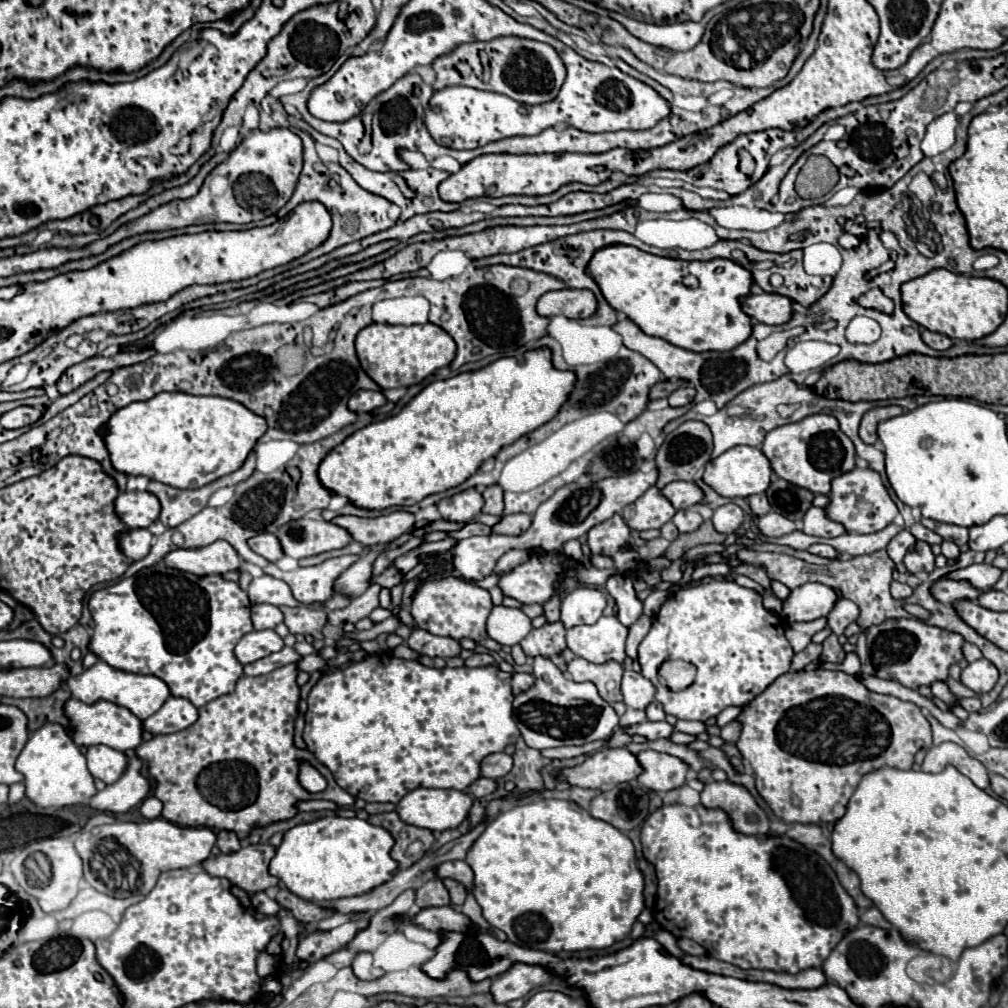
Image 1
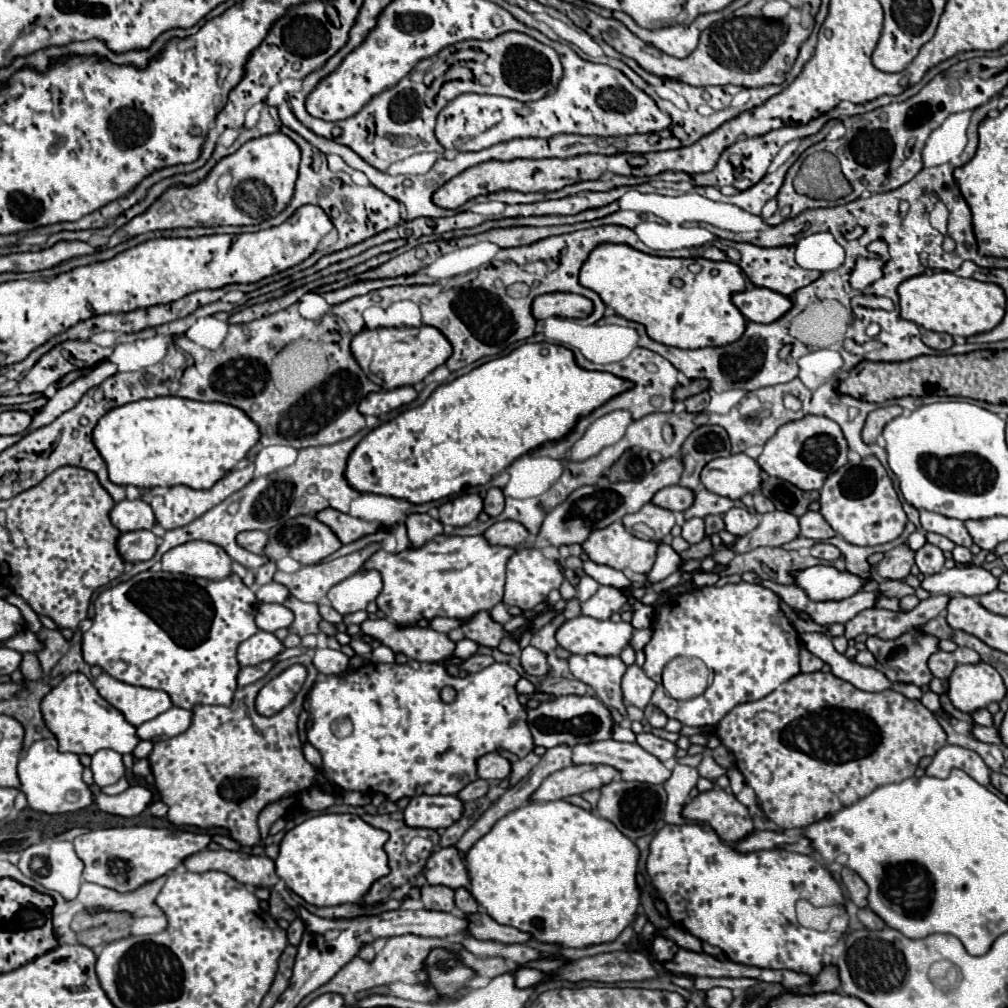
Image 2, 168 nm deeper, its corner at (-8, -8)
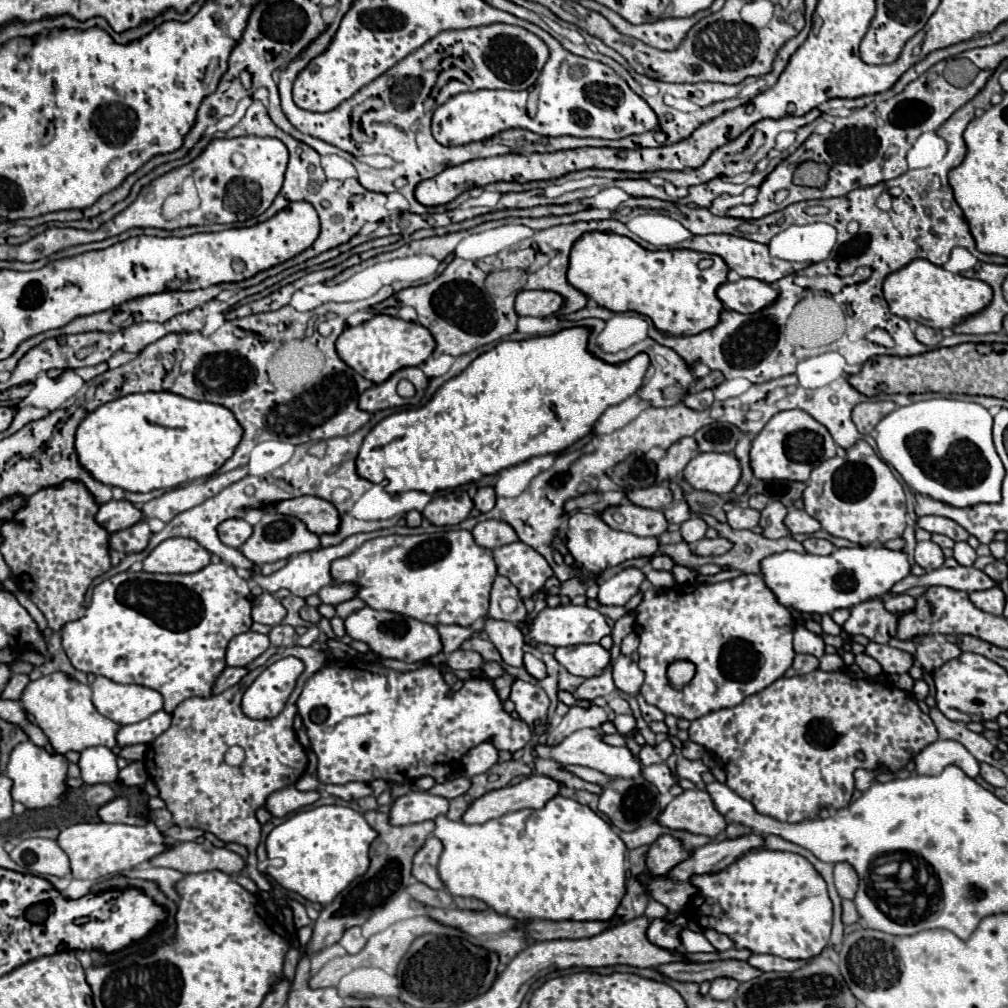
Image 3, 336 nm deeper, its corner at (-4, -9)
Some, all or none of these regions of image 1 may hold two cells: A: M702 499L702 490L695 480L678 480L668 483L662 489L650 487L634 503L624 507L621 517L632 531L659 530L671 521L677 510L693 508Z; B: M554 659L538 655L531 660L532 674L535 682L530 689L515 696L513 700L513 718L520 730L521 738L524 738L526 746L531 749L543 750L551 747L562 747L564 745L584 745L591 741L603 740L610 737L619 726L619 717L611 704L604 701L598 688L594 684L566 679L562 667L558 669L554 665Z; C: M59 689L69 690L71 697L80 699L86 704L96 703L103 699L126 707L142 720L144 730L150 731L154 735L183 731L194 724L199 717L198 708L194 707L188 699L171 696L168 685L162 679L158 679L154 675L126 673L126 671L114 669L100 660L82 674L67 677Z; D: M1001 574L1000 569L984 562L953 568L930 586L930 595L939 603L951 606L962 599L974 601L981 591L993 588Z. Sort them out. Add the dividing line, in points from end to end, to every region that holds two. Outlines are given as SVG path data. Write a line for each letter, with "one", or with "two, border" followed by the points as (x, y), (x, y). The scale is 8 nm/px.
A: two, border (660, 489), (659, 492), (677, 509)
B: one
C: two, border (170, 695), (152, 714), (142, 720)
D: two, border (943, 578), (967, 580), (980, 591)

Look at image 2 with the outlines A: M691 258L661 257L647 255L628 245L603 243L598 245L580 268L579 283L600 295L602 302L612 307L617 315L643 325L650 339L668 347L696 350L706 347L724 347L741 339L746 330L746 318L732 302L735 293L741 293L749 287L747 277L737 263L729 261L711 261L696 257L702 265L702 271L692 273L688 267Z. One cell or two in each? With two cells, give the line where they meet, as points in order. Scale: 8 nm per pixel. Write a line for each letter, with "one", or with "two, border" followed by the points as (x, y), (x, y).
A: one

